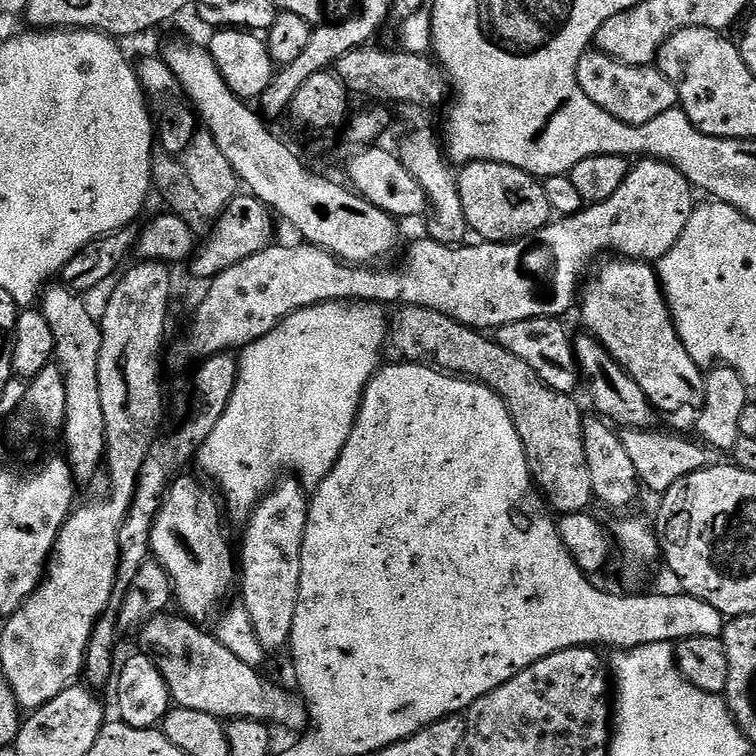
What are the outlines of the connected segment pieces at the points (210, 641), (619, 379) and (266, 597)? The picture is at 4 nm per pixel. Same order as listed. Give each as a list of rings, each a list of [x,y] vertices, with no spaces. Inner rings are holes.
[[[161,614],[150,618],[140,629],[140,644],[152,657],[172,695],[175,707],[202,710],[222,721],[263,720],[269,726],[285,724],[290,731],[300,734],[309,727],[308,705],[295,691],[283,692],[271,684],[257,669],[246,666],[242,658],[230,654],[226,646],[211,631],[192,623],[183,615]],[[208,631],[208,632],[204,632]]]
[[[587,332],[573,339],[576,362],[580,367],[583,383],[587,384],[593,408],[603,419],[623,429],[652,428],[655,425],[656,410],[648,403],[642,388],[624,370],[600,342]]]
[[[287,478],[275,485],[259,502],[255,508],[252,509],[250,515],[247,517],[248,529],[244,532],[244,545],[238,548],[238,592],[240,588],[239,599],[242,601],[246,614],[250,614],[250,622],[254,626],[254,634],[258,634],[258,642],[265,648],[265,650],[272,650],[272,648],[289,647],[292,639],[292,627],[294,626],[294,610],[298,610],[298,586],[302,582],[302,542],[306,534],[306,522],[308,521],[308,506],[310,503],[309,493],[306,491],[303,484],[295,478]]]

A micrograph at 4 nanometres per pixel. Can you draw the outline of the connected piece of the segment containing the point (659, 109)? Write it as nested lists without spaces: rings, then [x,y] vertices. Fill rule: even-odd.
[[[589,50],[584,53],[584,57],[578,62],[578,86],[582,86],[582,94],[594,102],[606,114],[618,118],[618,122],[629,124],[630,126],[642,126],[646,122],[654,122],[662,114],[672,112],[677,107],[678,97],[674,82],[666,78],[660,69],[655,66],[643,68],[642,66],[626,66],[620,60],[611,60],[606,54],[595,50]]]

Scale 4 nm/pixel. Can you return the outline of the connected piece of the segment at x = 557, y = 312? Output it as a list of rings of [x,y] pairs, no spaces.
[[[651,158],[637,159],[635,163],[629,167],[626,178],[622,182],[622,186],[618,186],[618,190],[614,190],[614,194],[610,194],[610,198],[606,198],[606,202],[587,205],[584,211],[576,216],[553,219],[545,228],[539,228],[532,236],[525,236],[522,240],[512,240],[508,244],[494,244],[491,242],[475,242],[476,244],[472,244],[473,242],[468,242],[463,246],[439,244],[433,240],[421,238],[421,240],[416,240],[409,246],[408,253],[404,256],[404,261],[402,261],[397,268],[380,269],[380,266],[357,266],[354,264],[345,264],[343,260],[338,259],[334,254],[330,254],[326,250],[322,250],[318,246],[314,246],[307,242],[296,242],[296,245],[294,245],[293,248],[288,244],[280,244],[281,242],[273,243],[271,248],[262,250],[258,254],[254,254],[250,258],[246,258],[242,262],[230,266],[226,270],[222,270],[222,274],[218,274],[212,279],[207,285],[208,293],[201,298],[200,305],[196,308],[196,321],[189,326],[188,333],[186,333],[185,336],[173,346],[173,348],[171,345],[171,347],[167,349],[167,367],[169,364],[174,371],[180,372],[183,368],[190,367],[189,369],[191,369],[193,365],[199,361],[205,360],[207,356],[213,356],[219,352],[243,350],[247,348],[248,345],[253,344],[254,341],[261,340],[266,334],[270,334],[270,330],[274,330],[278,327],[288,316],[292,316],[295,312],[300,312],[302,309],[309,308],[315,304],[330,304],[333,302],[363,302],[381,306],[389,306],[388,304],[396,304],[392,306],[413,304],[414,306],[429,308],[430,310],[438,310],[442,314],[454,318],[458,323],[465,324],[467,328],[474,328],[477,330],[495,330],[502,326],[506,326],[510,322],[522,322],[526,318],[538,318],[539,316],[564,318],[564,315],[566,315],[571,308],[573,311],[574,305],[577,303],[578,293],[582,288],[582,281],[586,276],[584,268],[590,267],[589,269],[591,269],[593,267],[592,260],[597,259],[596,261],[599,261],[605,254],[611,254],[613,257],[623,258],[625,260],[659,262],[660,259],[672,249],[674,242],[678,242],[678,238],[682,238],[682,230],[686,228],[686,222],[690,222],[690,214],[694,207],[694,201],[692,201],[694,189],[692,185],[688,183],[687,175],[685,175],[681,169],[679,172],[679,170],[675,168],[676,166],[675,163],[667,160],[654,160]]]

